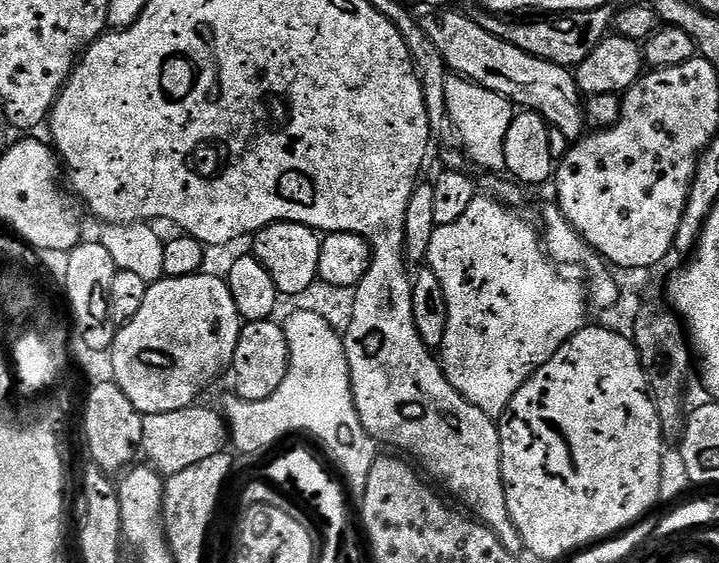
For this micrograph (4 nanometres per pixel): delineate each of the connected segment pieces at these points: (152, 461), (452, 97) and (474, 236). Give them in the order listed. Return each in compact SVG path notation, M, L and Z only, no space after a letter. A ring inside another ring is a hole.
M193 406L174 410L170 414L154 414L142 420L142 438L139 451L147 463L167 478L194 466L194 462L203 462L205 458L214 458L214 454L225 451L230 440L227 423L219 411L212 408Z
M452 74L446 82L446 110L447 123L452 123L452 128L464 147L463 155L468 155L478 167L496 172L492 174L503 173L506 169L506 130L510 130L510 122L517 114L512 101L472 83L471 80Z
M478 194L474 198L474 202L470 202L470 206L464 213L462 218L457 218L455 222L449 224L437 224L433 231L433 237L430 238L430 246L426 257L427 267L436 275L438 282L444 291L444 301L446 302L446 310L448 317L446 318L446 334L438 349L438 359L440 367L444 370L444 377L450 382L450 386L454 386L454 390L458 390L470 401L474 406L478 406L478 410L482 410L486 415L493 418L503 417L504 411L510 406L510 402L514 398L514 394L518 394L518 390L522 390L522 386L536 373L542 365L550 362L550 358L554 358L554 354L565 344L574 334L578 334L578 330L585 327L588 316L589 301L586 299L586 288L580 284L575 284L572 280L567 280L564 276L559 276L557 265L550 259L541 237L516 213L509 205L493 198L488 194Z

